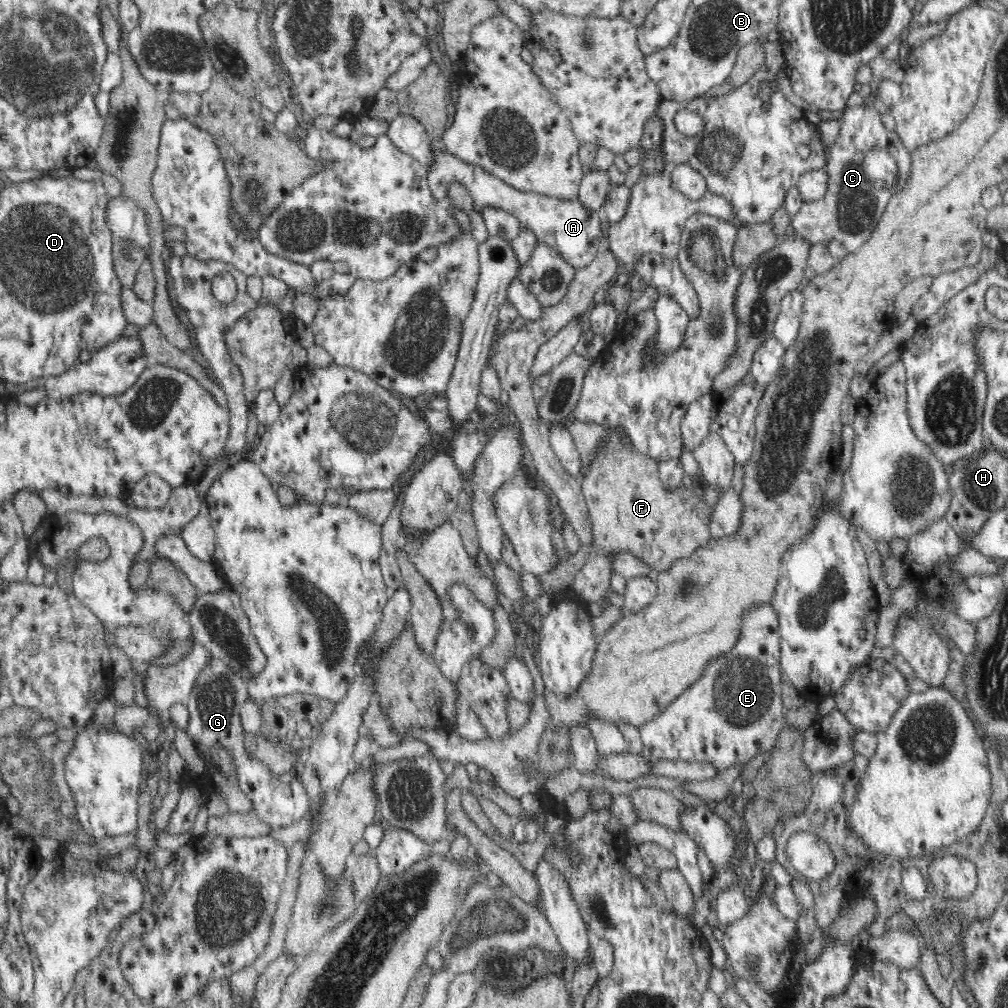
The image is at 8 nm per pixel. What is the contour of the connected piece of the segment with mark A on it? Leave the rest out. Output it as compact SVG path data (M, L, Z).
M432 139L430 149L434 153L434 164L430 166L427 181L435 200L444 201L447 197L448 186L455 180L464 184L473 198L475 207L502 208L513 214L521 222L522 227L528 228L540 243L554 248L574 269L586 268L602 248L603 227L601 212L588 211L580 203L578 197L572 200L562 200L538 193L522 192L508 186L502 180L492 176L482 167L468 164L457 156L450 154L439 140Z

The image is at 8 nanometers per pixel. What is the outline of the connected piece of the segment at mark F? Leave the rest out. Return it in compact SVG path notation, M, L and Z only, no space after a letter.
M621 425L612 426L611 437L606 435L600 442L594 460L586 464L587 469L582 475L581 487L590 513L593 541L589 545L587 561L575 575L572 585L572 590L588 604L598 602L604 610L610 605L606 598L610 590L610 573L613 572L611 561L608 560L610 554L627 552L651 566L655 573L666 571L674 560L690 557L696 548L704 546L711 539L710 516L713 510L703 498L695 497L689 488L680 486L673 491L666 489L658 477L657 460L638 452L634 446L628 446L629 439L620 441L619 434L614 432L615 428L621 435L626 431Z

